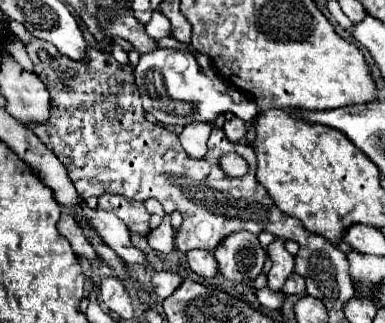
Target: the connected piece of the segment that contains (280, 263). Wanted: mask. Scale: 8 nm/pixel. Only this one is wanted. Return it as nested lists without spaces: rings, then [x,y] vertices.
[[[277,238],[269,248],[267,248],[269,258],[273,260],[273,268],[269,270],[267,278],[269,278],[269,288],[273,292],[281,292],[285,280],[293,274],[295,270],[295,258],[285,250],[283,240]]]

